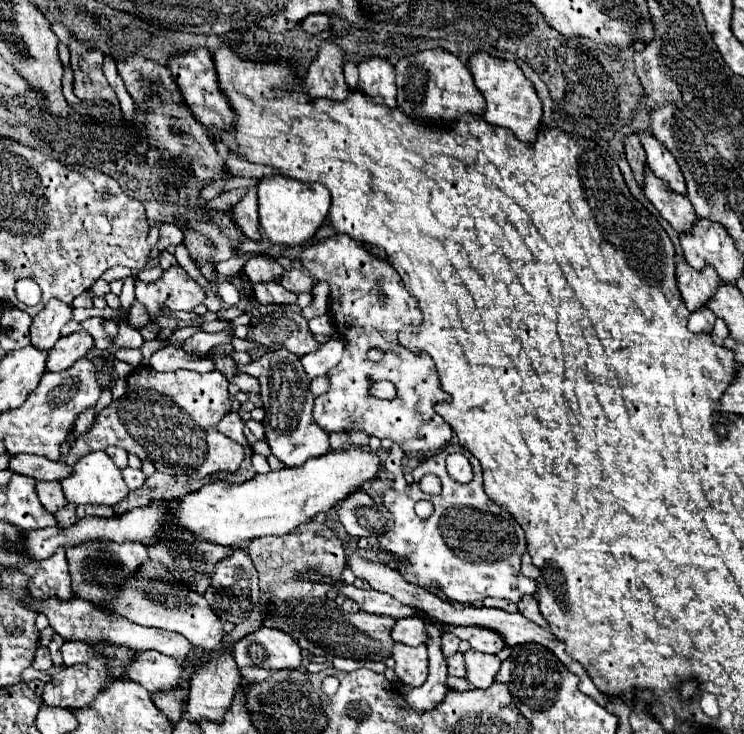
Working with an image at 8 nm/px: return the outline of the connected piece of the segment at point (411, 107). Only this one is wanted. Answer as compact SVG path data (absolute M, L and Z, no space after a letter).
M432 48L410 54L396 64L396 86L398 86L398 106L414 120L456 120L458 116L472 112L482 114L486 104L478 92L470 70L448 50Z

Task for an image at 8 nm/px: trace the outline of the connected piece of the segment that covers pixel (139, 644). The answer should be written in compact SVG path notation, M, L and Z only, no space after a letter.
M50 598L46 602L38 602L38 600L32 600L32 602L38 612L44 612L48 616L50 626L66 640L78 640L78 642L88 642L88 644L118 644L118 646L128 646L132 650L156 650L160 654L174 656L180 660L186 660L188 652L192 650L192 644L184 636L178 636L176 632L138 626L138 624L114 614L112 610L94 606L92 602L82 600L82 598L74 598L68 602L60 602L54 598Z

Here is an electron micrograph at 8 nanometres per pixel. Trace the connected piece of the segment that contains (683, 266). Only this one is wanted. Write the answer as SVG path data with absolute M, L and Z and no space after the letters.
M678 262L676 282L678 282L678 290L682 294L686 308L694 312L710 300L720 280L714 268L704 268L704 272L698 272L696 268L690 268L690 264Z

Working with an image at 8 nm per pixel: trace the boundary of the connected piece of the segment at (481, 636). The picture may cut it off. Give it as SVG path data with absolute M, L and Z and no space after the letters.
M442 622L440 624L440 630L442 632L454 632L460 640L466 640L470 642L470 646L478 652L488 652L488 654L496 654L500 648L504 648L504 642L502 638L488 630L488 628L478 628L478 626L446 626Z

